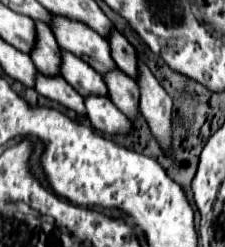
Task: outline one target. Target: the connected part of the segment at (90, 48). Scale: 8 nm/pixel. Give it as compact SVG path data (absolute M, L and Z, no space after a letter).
M53 16L51 30L61 48L73 52L75 56L81 56L81 60L85 60L87 64L93 64L97 72L105 74L109 72L109 68L117 68L109 52L109 42L101 38L97 32L93 32L89 26L65 20L61 16Z

